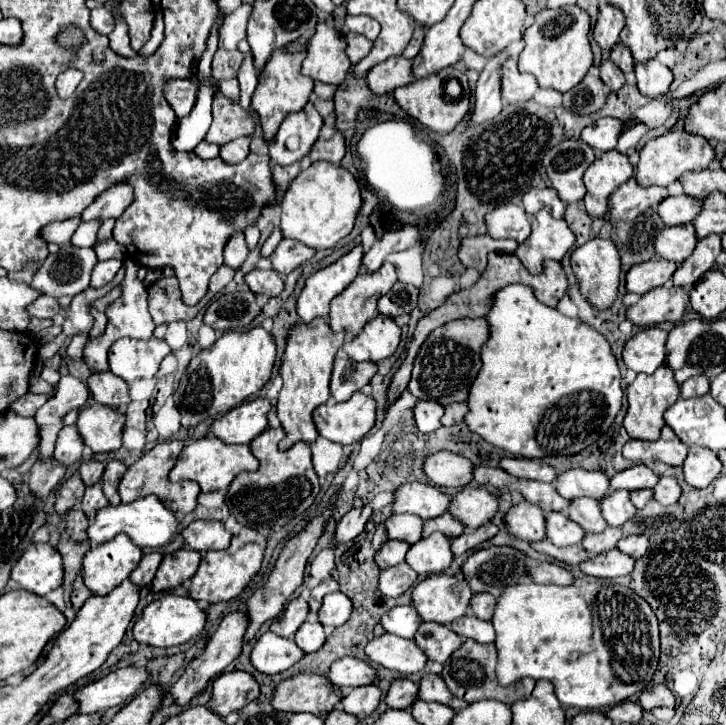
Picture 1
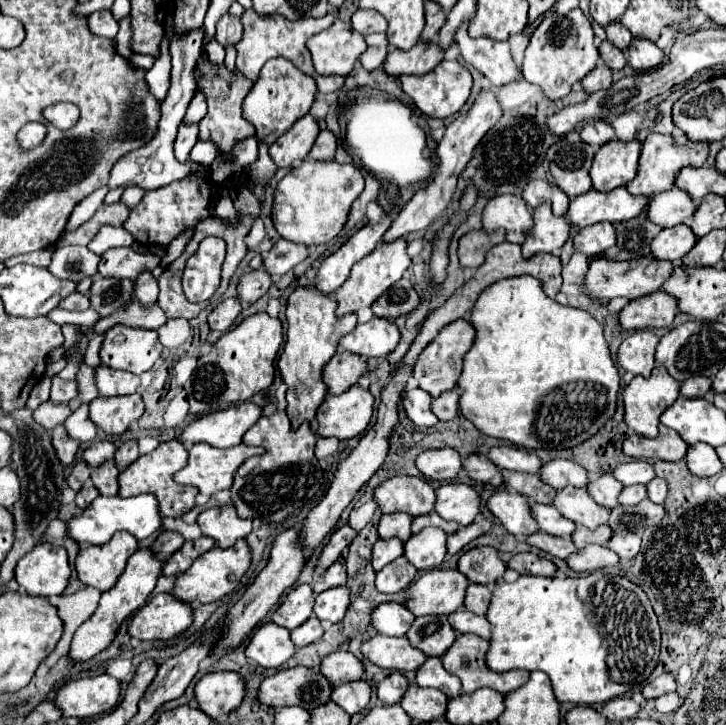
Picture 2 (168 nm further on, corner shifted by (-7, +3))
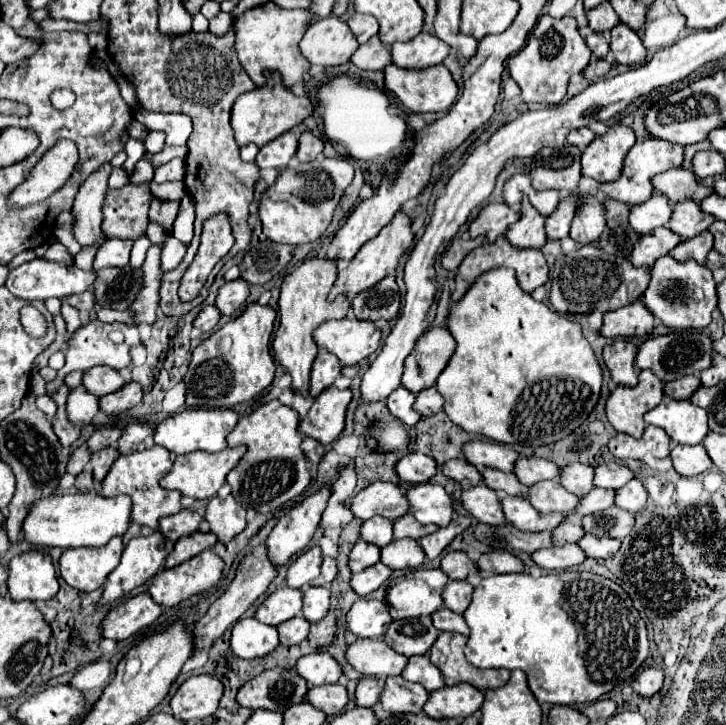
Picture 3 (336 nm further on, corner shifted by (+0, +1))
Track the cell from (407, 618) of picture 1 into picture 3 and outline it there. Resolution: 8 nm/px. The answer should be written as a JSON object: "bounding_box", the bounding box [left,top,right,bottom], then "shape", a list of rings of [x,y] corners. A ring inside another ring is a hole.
{"bounding_box":[346,597,392,639],"shape":[[[360,597],[346,613],[346,629],[362,639],[380,637],[390,621],[392,617],[388,615],[388,605],[384,601],[370,601]]]}

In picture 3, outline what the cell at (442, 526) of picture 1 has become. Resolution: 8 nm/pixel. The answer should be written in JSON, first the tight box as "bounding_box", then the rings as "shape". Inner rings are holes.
{"bounding_box":[394,515,438,539],"shape":[[[404,515],[394,521],[394,539],[404,539],[404,537],[420,539],[424,535],[430,535],[436,529],[438,529],[436,525],[422,525],[422,523],[416,523],[412,515]]]}

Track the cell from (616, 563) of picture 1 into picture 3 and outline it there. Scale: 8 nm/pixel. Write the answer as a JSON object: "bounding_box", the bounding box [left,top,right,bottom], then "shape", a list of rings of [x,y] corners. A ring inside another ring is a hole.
{"bounding_box":[532,543,586,571],"shape":[[[566,543],[562,547],[550,547],[550,549],[538,549],[532,553],[532,559],[548,571],[566,571],[570,567],[580,565],[586,555],[584,551],[580,551],[578,545]]]}

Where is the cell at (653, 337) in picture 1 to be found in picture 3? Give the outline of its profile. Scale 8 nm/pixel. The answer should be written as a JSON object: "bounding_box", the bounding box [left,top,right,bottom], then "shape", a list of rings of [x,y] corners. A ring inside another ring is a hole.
{"bounding_box":[602,339,638,387],"shape":[[[616,339],[610,341],[604,347],[602,359],[604,365],[610,371],[610,377],[616,385],[626,385],[626,387],[636,387],[638,383],[638,371],[634,367],[634,357],[636,357],[636,345],[632,345],[626,339]]]}

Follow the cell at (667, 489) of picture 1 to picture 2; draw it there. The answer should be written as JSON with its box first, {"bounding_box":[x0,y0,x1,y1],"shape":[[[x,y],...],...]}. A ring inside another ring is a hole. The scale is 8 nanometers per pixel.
{"bounding_box":[647,477,669,503],"shape":[[[655,477],[655,479],[651,481],[651,485],[647,485],[647,497],[649,497],[651,501],[663,503],[663,501],[667,499],[667,495],[669,495],[669,483],[667,483],[665,479]]]}

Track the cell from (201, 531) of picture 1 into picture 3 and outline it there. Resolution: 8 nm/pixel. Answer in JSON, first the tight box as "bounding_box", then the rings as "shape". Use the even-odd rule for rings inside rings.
{"bounding_box":[206,495,246,543],"shape":[[[232,495],[226,499],[214,497],[206,507],[206,521],[210,523],[210,531],[218,535],[218,541],[228,543],[246,527],[246,509],[236,503]]]}

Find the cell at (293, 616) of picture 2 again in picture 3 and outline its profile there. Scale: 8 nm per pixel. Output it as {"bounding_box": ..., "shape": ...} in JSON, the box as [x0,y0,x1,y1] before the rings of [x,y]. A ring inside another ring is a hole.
{"bounding_box":[254,587,302,627],"shape":[[[278,587],[256,607],[254,617],[266,625],[278,627],[280,623],[300,615],[300,611],[302,611],[302,591],[290,587]]]}

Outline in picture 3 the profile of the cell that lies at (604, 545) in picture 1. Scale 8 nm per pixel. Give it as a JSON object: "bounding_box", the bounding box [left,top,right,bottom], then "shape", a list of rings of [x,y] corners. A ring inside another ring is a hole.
{"bounding_box":[552,519,584,545],"shape":[[[564,519],[554,531],[552,531],[552,545],[564,545],[564,543],[576,543],[584,535],[584,529],[580,527],[578,519]]]}

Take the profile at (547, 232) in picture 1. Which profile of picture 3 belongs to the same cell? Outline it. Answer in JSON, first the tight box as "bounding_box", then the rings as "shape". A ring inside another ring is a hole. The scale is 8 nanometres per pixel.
{"bounding_box":[506,199,546,249],"shape":[[[522,199],[520,207],[520,221],[512,223],[506,231],[506,237],[514,247],[534,247],[540,249],[546,243],[544,235],[544,215],[534,211],[534,207],[528,203],[528,199]]]}

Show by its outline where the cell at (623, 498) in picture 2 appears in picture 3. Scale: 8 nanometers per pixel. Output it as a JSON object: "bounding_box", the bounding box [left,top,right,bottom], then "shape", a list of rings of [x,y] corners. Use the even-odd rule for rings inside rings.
{"bounding_box":[572,489,616,515],"shape":[[[592,489],[588,495],[580,497],[580,503],[576,505],[576,509],[572,511],[572,515],[588,515],[588,513],[596,513],[596,511],[604,511],[608,507],[612,507],[612,497],[616,491],[608,491],[608,489]]]}

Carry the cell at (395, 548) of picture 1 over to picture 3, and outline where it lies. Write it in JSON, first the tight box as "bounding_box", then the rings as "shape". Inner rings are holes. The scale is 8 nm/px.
{"bounding_box":[348,541,380,573],"shape":[[[358,541],[352,551],[350,551],[350,559],[348,559],[348,567],[352,573],[358,573],[366,567],[372,567],[380,561],[380,549],[374,547],[372,543],[364,543]]]}

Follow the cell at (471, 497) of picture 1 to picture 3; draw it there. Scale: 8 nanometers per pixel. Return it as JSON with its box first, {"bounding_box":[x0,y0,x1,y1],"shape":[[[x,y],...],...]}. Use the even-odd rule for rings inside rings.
{"bounding_box":[406,483,452,527],"shape":[[[420,483],[406,489],[406,499],[410,503],[410,515],[420,523],[434,523],[444,527],[452,519],[452,497],[442,485]]]}

